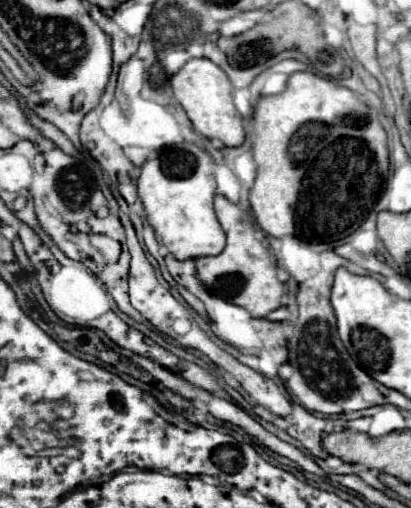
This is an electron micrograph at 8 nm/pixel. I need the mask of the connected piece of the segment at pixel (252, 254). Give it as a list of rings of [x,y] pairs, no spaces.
[[[216,196],[214,210],[220,226],[226,232],[228,242],[218,256],[194,260],[198,278],[202,280],[206,290],[210,290],[210,294],[230,304],[246,308],[254,318],[266,318],[272,310],[282,306],[282,294],[284,294],[284,284],[276,276],[276,266],[270,258],[268,246],[262,240],[258,240],[254,220],[246,216],[236,204],[232,204],[224,196]]]

